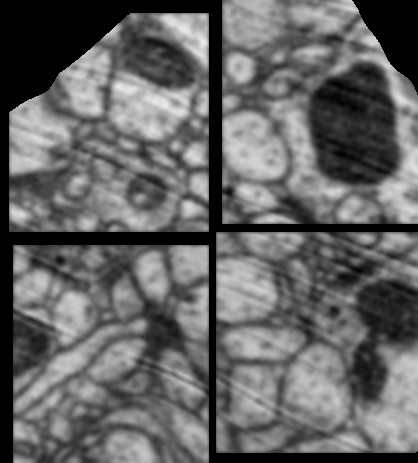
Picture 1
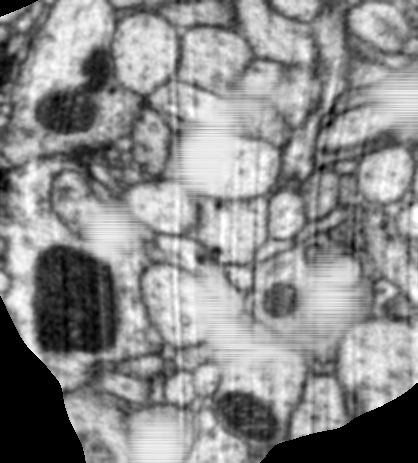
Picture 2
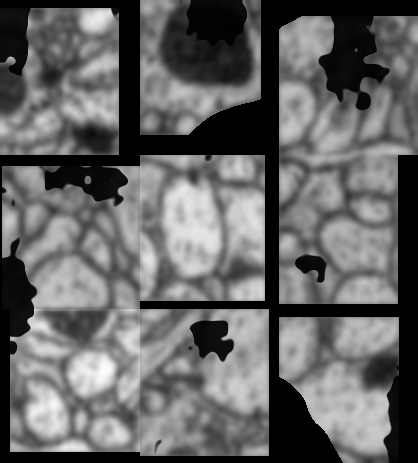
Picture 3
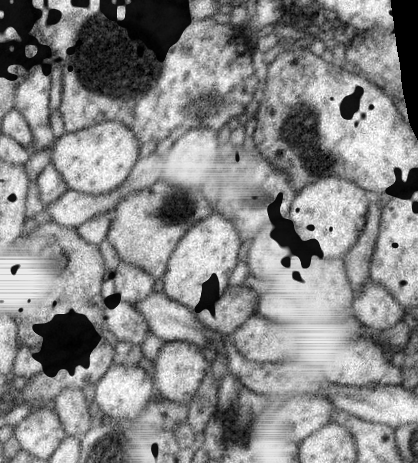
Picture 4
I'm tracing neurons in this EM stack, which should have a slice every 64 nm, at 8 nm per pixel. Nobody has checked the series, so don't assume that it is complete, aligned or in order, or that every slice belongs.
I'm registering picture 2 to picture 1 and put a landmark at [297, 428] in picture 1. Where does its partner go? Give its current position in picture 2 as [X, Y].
[166, 16]

